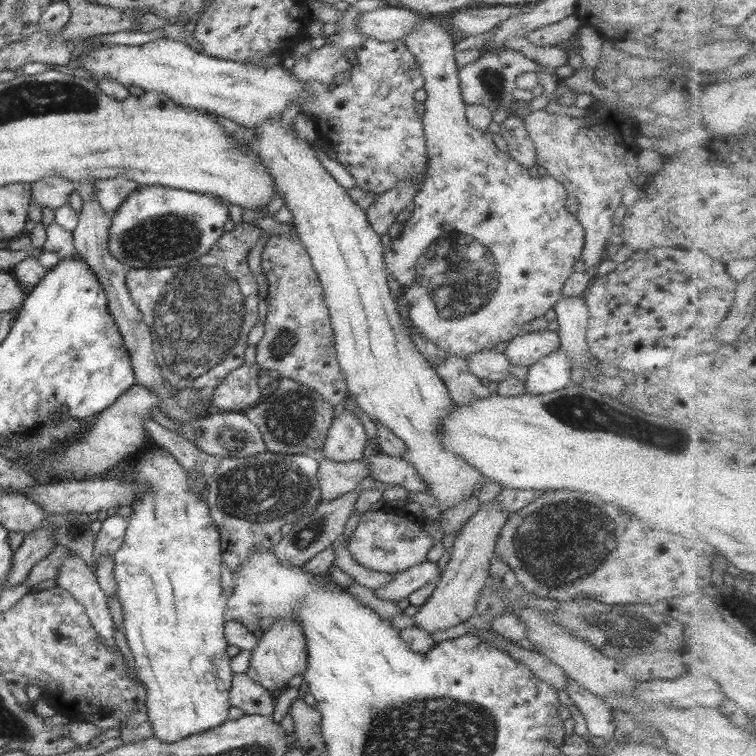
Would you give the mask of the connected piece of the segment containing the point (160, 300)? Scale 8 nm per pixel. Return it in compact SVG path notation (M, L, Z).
M240 223L216 240L213 247L186 265L162 268L133 268L125 274L125 287L141 318L149 329L154 360L166 384L174 388L209 390L244 363L247 334L255 326L257 316L257 282L246 264L246 257L265 234L251 223Z

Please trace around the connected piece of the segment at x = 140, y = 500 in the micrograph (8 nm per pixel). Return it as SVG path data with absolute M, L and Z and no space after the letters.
M147 447L147 452L143 453L137 461L132 462L132 471L135 473L133 485L137 489L136 500L130 507L132 510L127 518L122 543L111 558L113 561L112 573L116 586L117 601L121 605L121 615L123 615L121 630L133 657L136 678L145 689L147 721L151 723L153 736L164 744L173 744L185 736L209 731L209 728L220 726L224 723L224 720L227 720L227 714L231 706L228 692L231 686L232 672L229 668L230 657L225 653L227 642L223 637L224 608L219 603L221 599L221 587L219 586L221 568L219 566L221 566L222 561L222 550L219 542L219 533L214 527L213 519L208 515L208 507L205 500L201 499L197 492L189 490L188 470L177 464L177 461L169 452L159 447L157 449Z

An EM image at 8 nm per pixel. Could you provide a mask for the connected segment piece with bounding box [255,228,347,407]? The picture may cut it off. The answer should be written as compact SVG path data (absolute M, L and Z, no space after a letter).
M292 228L289 234L270 236L263 252L261 252L261 274L267 281L267 295L264 298L267 312L264 317L263 335L255 345L255 363L263 371L275 371L280 378L291 379L305 387L317 391L317 395L334 407L345 399L347 392L345 376L340 372L336 353L334 352L334 336L328 308L323 301L323 292L317 274L313 271L310 259L306 254L296 232Z

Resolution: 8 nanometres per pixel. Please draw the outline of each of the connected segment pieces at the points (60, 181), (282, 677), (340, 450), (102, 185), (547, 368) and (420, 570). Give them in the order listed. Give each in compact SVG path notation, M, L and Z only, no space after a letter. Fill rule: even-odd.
M50 176L43 177L33 183L29 200L35 200L41 208L47 207L55 210L59 206L68 204L72 189L74 189L74 184L67 179Z
M293 619L275 621L267 631L258 633L258 642L250 651L245 674L261 685L271 696L276 696L288 685L291 677L301 675L305 668L305 637Z
M345 409L333 417L327 430L326 442L318 456L337 462L361 460L367 441L369 438L365 436L359 419Z
M125 175L97 179L93 184L93 199L97 199L97 203L105 212L114 212L136 187L137 184L127 179Z
M555 349L527 369L524 392L542 395L566 387L571 384L572 365L571 358L567 357L563 349Z
M425 560L419 564L409 567L407 570L398 572L391 577L389 582L373 590L374 595L381 600L396 603L402 598L407 598L411 592L421 588L431 580L437 580L440 576L437 564Z

